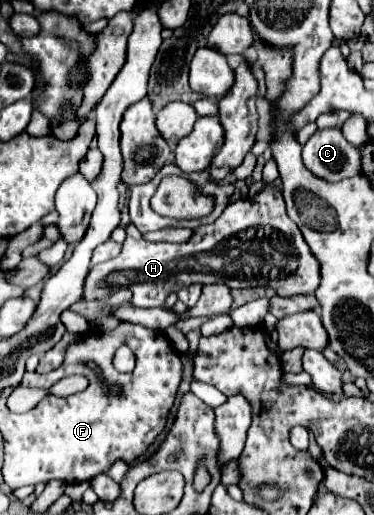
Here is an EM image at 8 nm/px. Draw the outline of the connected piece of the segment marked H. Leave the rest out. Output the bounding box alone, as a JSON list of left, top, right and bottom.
[85,185,321,307]

